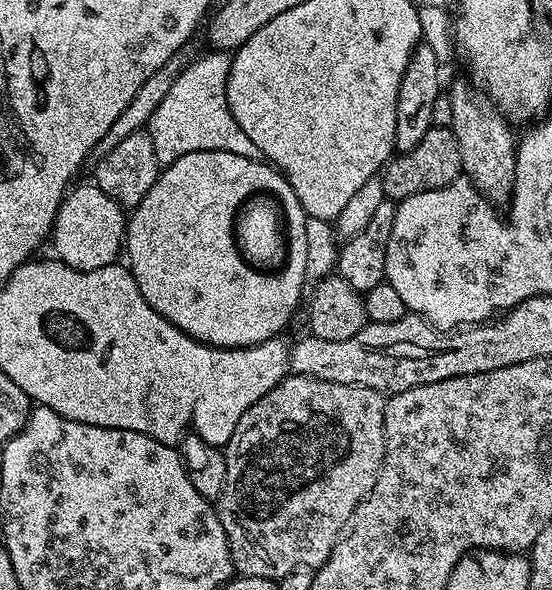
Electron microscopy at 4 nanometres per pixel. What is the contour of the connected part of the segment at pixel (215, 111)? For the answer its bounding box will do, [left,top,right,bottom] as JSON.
[147,50,261,165]

